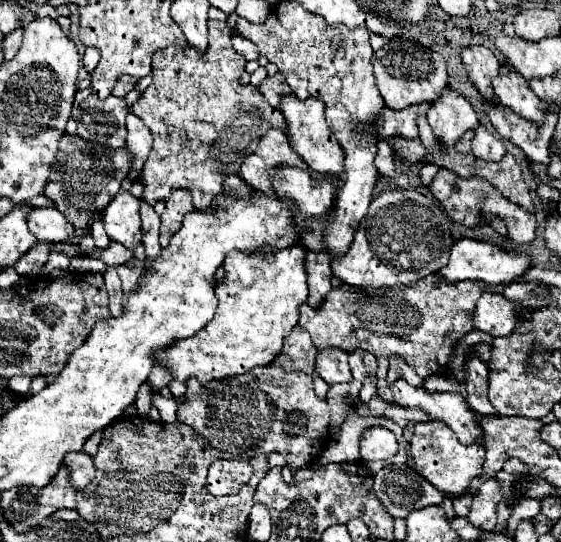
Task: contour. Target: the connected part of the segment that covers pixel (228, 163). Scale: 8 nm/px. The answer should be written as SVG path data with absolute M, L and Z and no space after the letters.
M209 20L208 32L208 49L205 57L199 57L193 47L165 47L165 49L159 49L159 51L153 55L153 71L151 71L151 75L153 75L153 85L149 85L149 87L143 91L143 95L139 97L139 101L135 103L135 111L133 111L133 113L151 129L153 141L155 141L155 145L153 145L149 157L147 157L147 167L143 167L143 173L141 173L141 181L143 181L143 185L145 185L145 191L143 191L143 197L141 197L141 199L147 199L149 205L155 205L155 201L159 201L159 199L167 199L173 189L183 187L183 189L191 191L195 209L207 211L207 209L211 207L211 201L223 191L223 179L227 179L227 175L235 175L235 173L239 171L241 159L247 155L247 147L245 147L245 145L255 145L255 143L259 143L259 137L261 137L265 131L273 129L273 127L285 131L285 119L283 119L281 111L275 109L275 107L271 107L271 105L265 101L265 97L259 93L257 87L243 87L243 85L239 83L239 77L241 77L247 61L245 61L243 55L239 55L239 53L233 49L233 45L231 45L231 35L233 35L231 29L229 29L225 23L221 23L221 21Z

